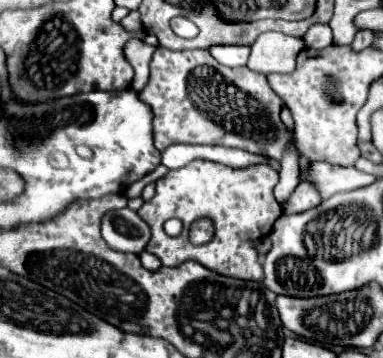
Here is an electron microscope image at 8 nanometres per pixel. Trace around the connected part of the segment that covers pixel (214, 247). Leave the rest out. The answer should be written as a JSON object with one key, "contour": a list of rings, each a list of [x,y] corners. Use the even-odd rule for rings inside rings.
{"contour":[[[194,159],[182,169],[168,171],[156,181],[156,195],[138,209],[138,215],[148,223],[152,233],[146,251],[156,255],[164,267],[178,267],[186,261],[196,261],[224,277],[260,281],[262,265],[258,263],[258,251],[254,245],[260,237],[270,233],[274,221],[282,215],[282,209],[272,195],[278,181],[279,173],[272,167],[256,165],[256,169],[232,171],[226,165],[204,159]],[[172,217],[180,219],[184,225],[178,237],[170,237],[164,231],[164,223]],[[200,217],[208,217],[214,223],[216,233],[206,245],[198,247],[190,243],[188,231]]]}

